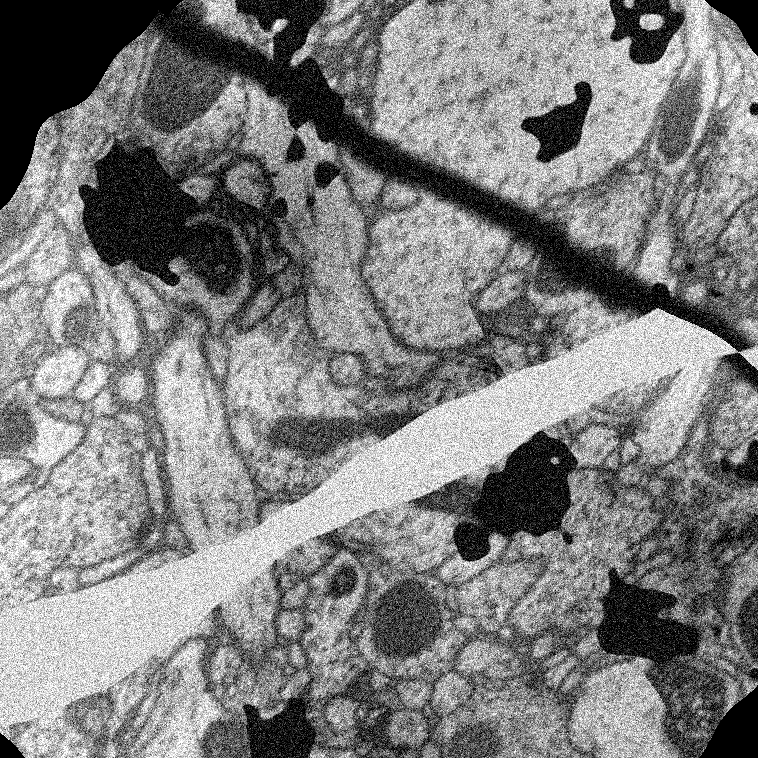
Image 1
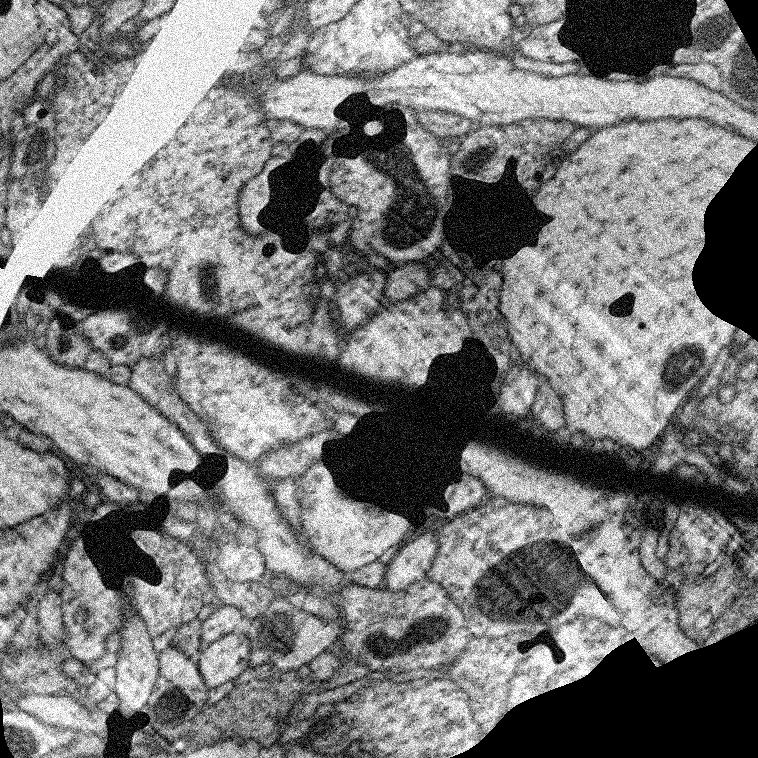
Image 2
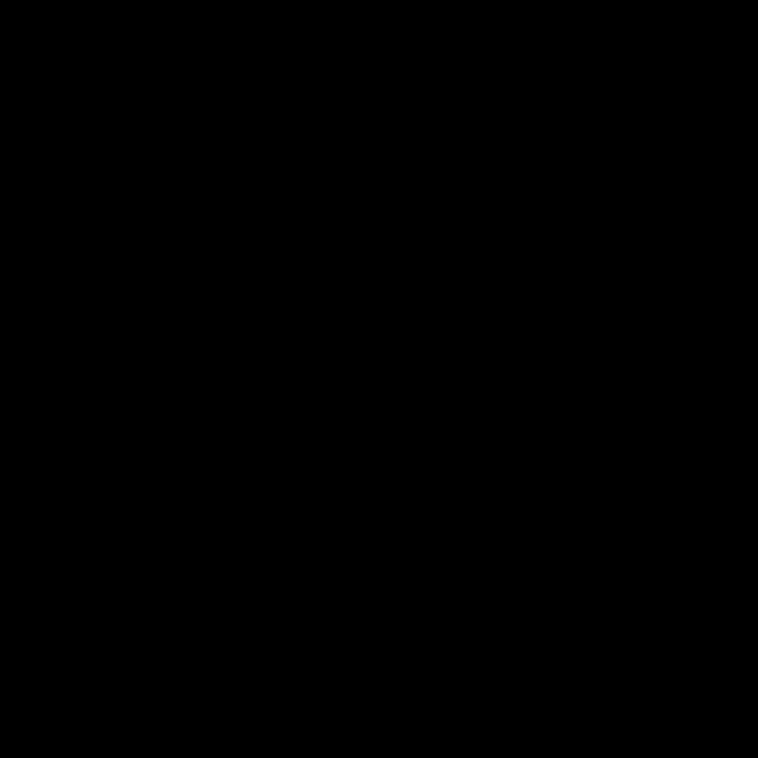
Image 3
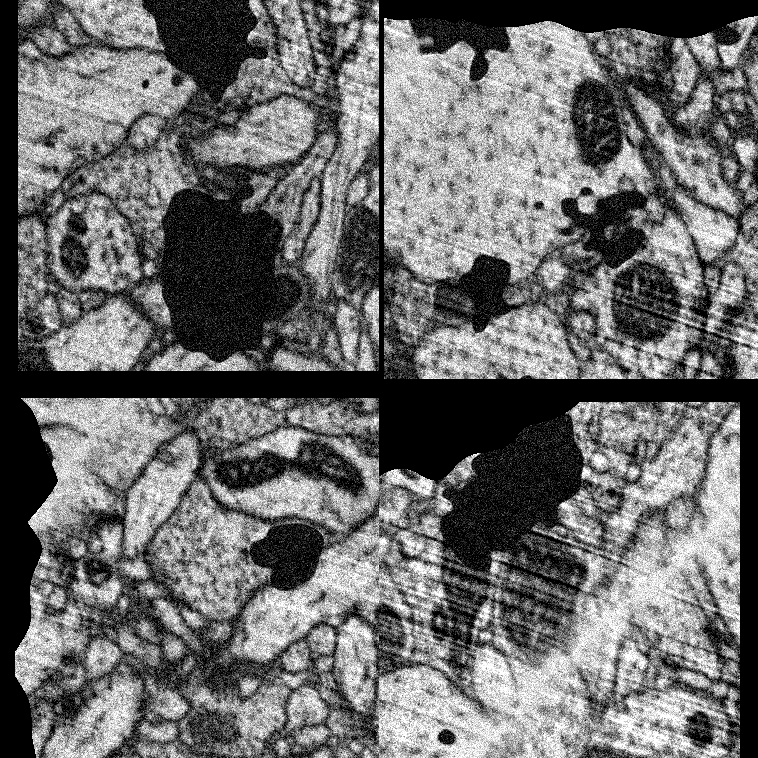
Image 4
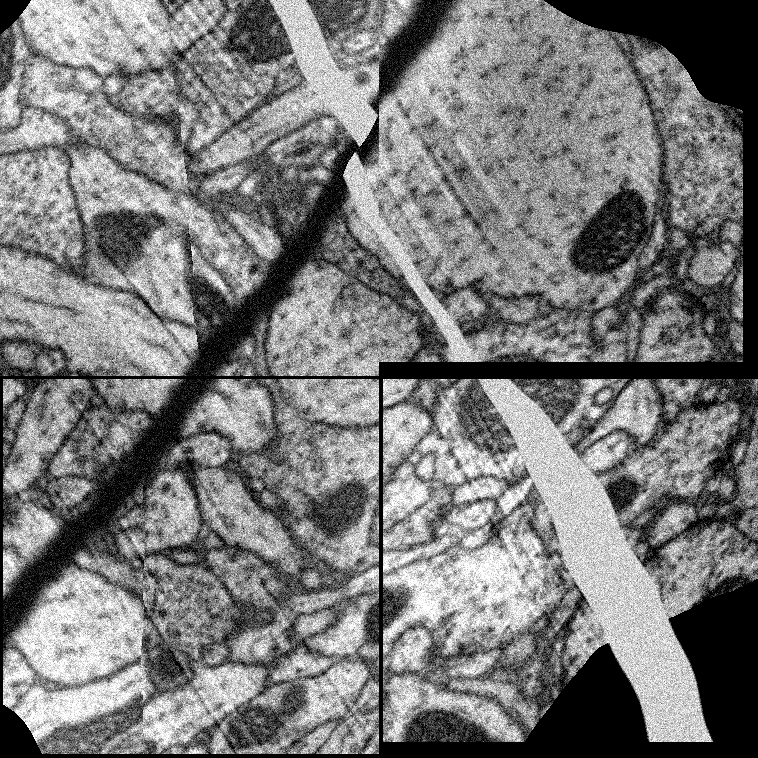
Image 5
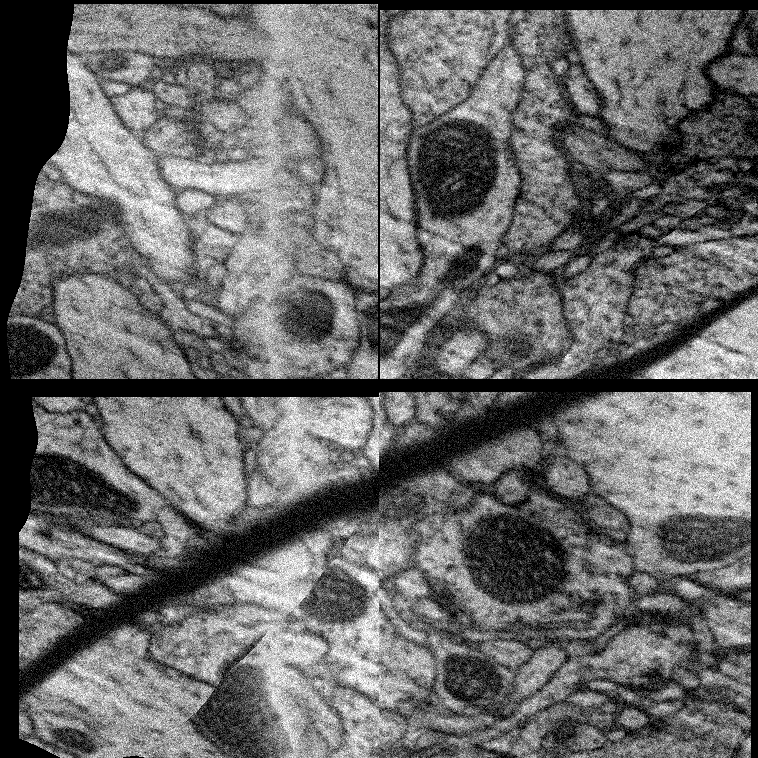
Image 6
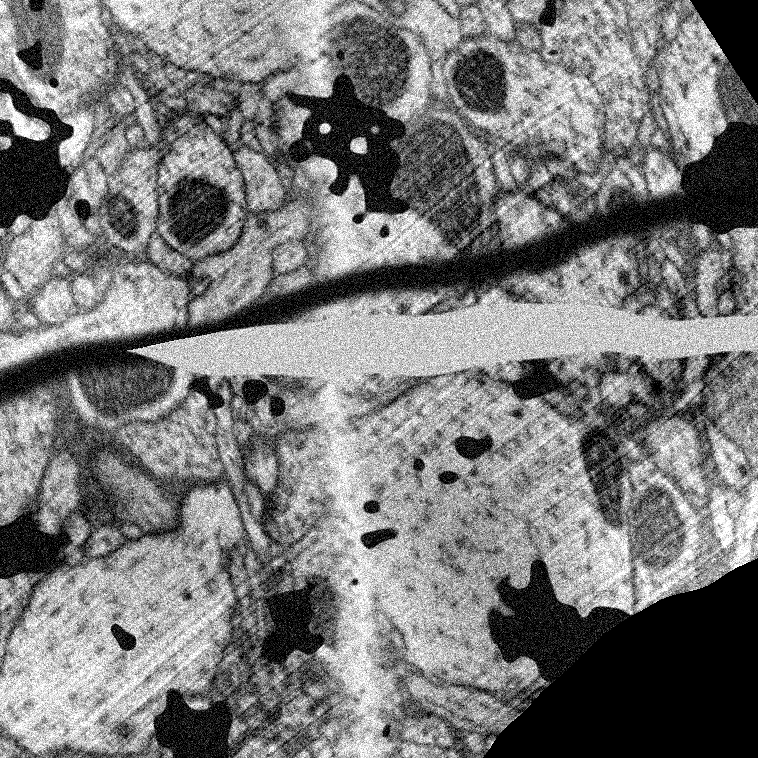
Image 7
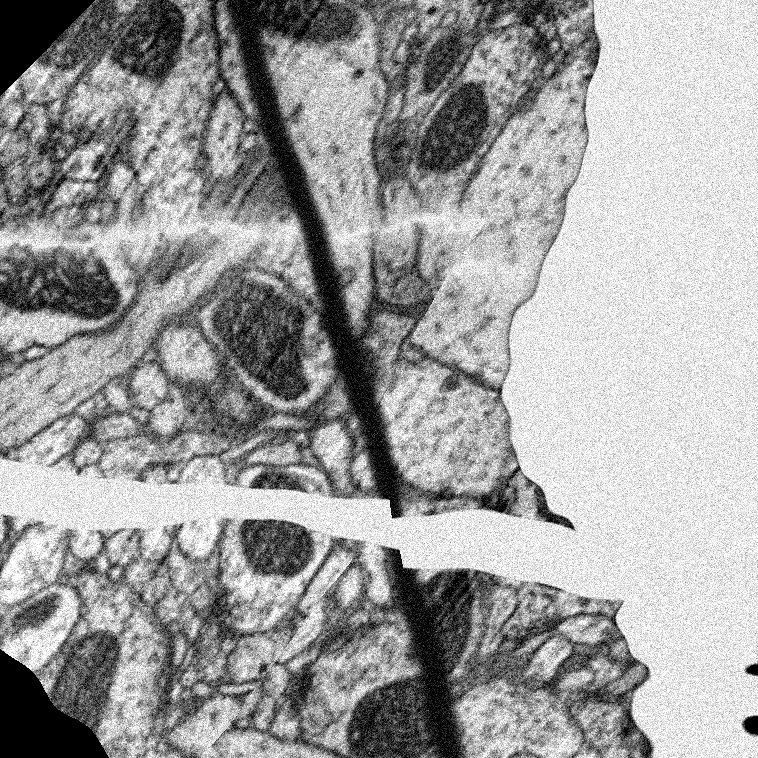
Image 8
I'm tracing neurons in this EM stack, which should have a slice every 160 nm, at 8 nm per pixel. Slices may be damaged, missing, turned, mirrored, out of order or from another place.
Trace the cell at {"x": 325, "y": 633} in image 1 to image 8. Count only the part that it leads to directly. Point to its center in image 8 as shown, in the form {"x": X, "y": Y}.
{"x": 272, "y": 546}

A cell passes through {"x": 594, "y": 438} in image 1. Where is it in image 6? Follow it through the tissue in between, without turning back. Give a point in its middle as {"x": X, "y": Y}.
{"x": 464, "y": 184}

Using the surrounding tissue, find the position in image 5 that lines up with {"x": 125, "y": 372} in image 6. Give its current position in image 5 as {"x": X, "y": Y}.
{"x": 52, "y": 620}

